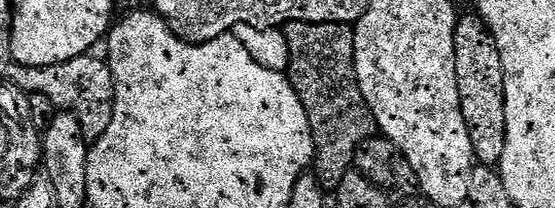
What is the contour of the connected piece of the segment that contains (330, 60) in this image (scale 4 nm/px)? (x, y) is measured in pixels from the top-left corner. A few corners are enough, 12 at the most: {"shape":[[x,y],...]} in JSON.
{"shape":[[287,22],[286,73],[335,192],[378,130],[358,84],[356,32]]}

